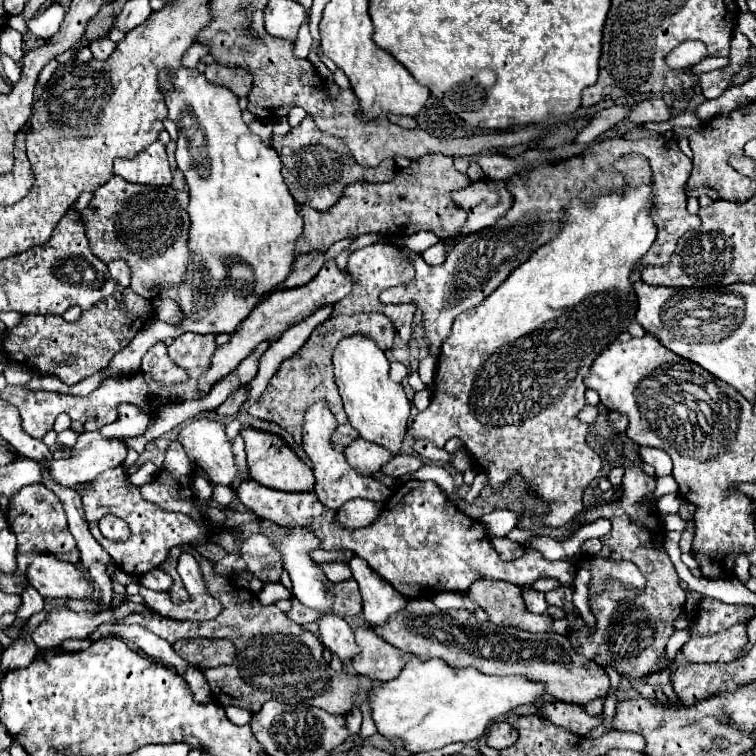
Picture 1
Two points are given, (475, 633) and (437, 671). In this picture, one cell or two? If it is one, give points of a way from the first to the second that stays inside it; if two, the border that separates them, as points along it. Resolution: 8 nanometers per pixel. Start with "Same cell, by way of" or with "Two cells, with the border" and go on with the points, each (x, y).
Two cells, with the border (411, 655), (416, 656), (416, 659), (421, 660), (421, 662), (439, 659), (451, 668), (463, 669), (471, 667), (488, 675), (511, 675)

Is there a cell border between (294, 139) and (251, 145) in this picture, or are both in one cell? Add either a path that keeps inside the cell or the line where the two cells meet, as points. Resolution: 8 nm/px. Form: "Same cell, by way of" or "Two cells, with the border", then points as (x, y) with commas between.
Two cells, with the border (269, 143), (283, 163), (281, 174), (291, 196), (293, 196), (299, 206)

